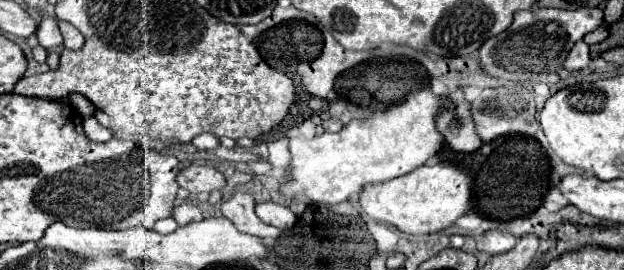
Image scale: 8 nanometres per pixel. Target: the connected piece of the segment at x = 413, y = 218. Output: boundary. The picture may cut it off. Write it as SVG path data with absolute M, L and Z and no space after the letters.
M422 165L398 179L366 185L360 205L372 219L386 221L408 235L432 235L448 229L456 219L472 211L472 179L454 165Z

